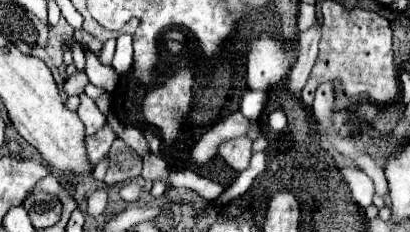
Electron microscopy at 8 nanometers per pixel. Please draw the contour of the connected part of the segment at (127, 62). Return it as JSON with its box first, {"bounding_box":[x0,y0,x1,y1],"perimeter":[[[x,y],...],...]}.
{"bounding_box":[113,35,133,75],"perimeter":[[[121,35],[117,39],[117,49],[113,57],[113,69],[119,75],[125,75],[133,65],[133,47],[131,47],[131,35]]]}

